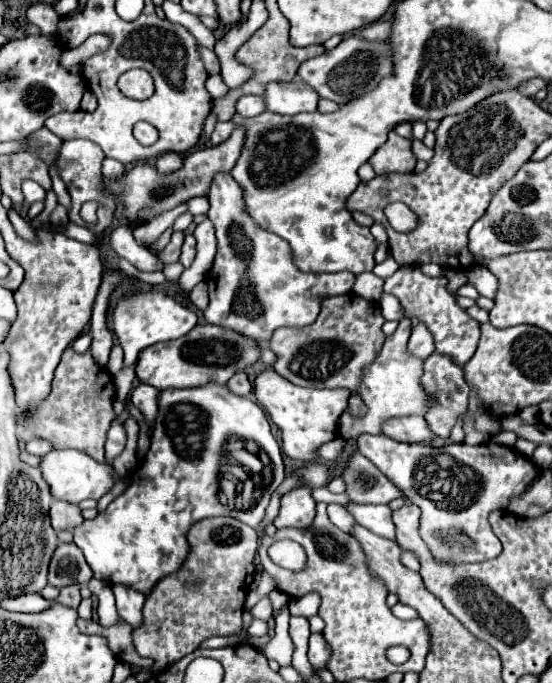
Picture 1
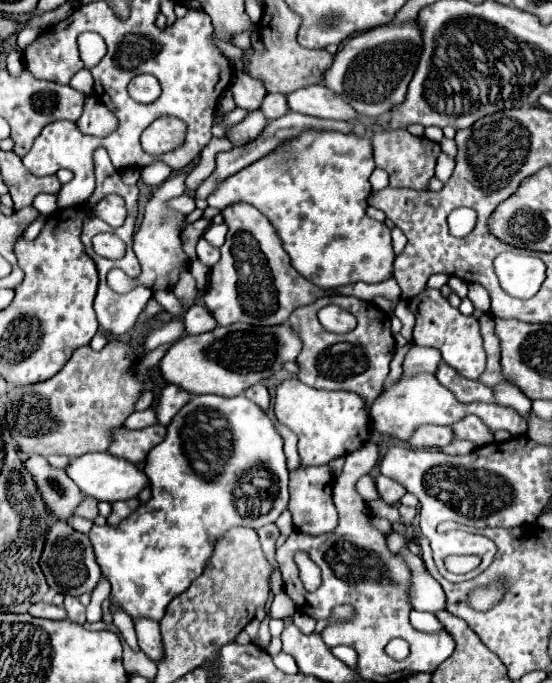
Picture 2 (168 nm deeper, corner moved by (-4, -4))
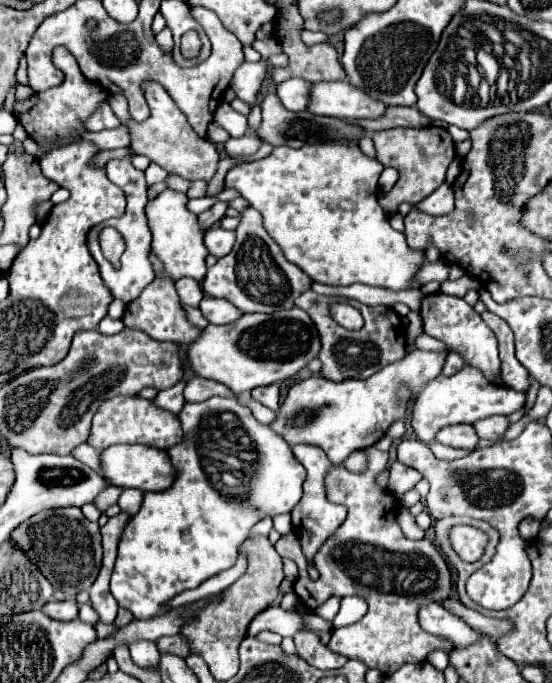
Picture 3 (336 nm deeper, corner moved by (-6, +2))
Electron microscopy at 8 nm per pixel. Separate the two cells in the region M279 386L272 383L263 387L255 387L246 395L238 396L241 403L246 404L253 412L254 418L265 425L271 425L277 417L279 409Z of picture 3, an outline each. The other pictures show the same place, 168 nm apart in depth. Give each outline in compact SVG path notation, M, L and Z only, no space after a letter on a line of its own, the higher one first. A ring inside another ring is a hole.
M272 383L263 387L255 387L249 395L260 404L277 411L281 401L279 399L279 386L280 384Z
M249 394L240 395L238 399L241 400L241 403L246 404L251 411L253 412L254 418L265 425L271 425L277 417L277 411L267 408L266 406L260 404Z

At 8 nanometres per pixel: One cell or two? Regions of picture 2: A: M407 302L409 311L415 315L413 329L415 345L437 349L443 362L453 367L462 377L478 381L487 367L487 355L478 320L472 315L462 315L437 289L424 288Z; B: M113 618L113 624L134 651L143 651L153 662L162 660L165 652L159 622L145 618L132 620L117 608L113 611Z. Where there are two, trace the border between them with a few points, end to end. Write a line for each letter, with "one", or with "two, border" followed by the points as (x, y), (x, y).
A: one
B: two, border (133, 620), (137, 645), (141, 650)

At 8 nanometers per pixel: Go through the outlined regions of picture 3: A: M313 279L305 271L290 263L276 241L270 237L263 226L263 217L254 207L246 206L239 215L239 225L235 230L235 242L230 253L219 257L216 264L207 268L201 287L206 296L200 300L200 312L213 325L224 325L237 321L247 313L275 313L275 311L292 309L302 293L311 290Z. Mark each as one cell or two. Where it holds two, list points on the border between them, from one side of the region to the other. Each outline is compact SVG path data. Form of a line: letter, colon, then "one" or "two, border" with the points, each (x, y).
A: two, border (206, 295), (227, 300), (242, 314)

